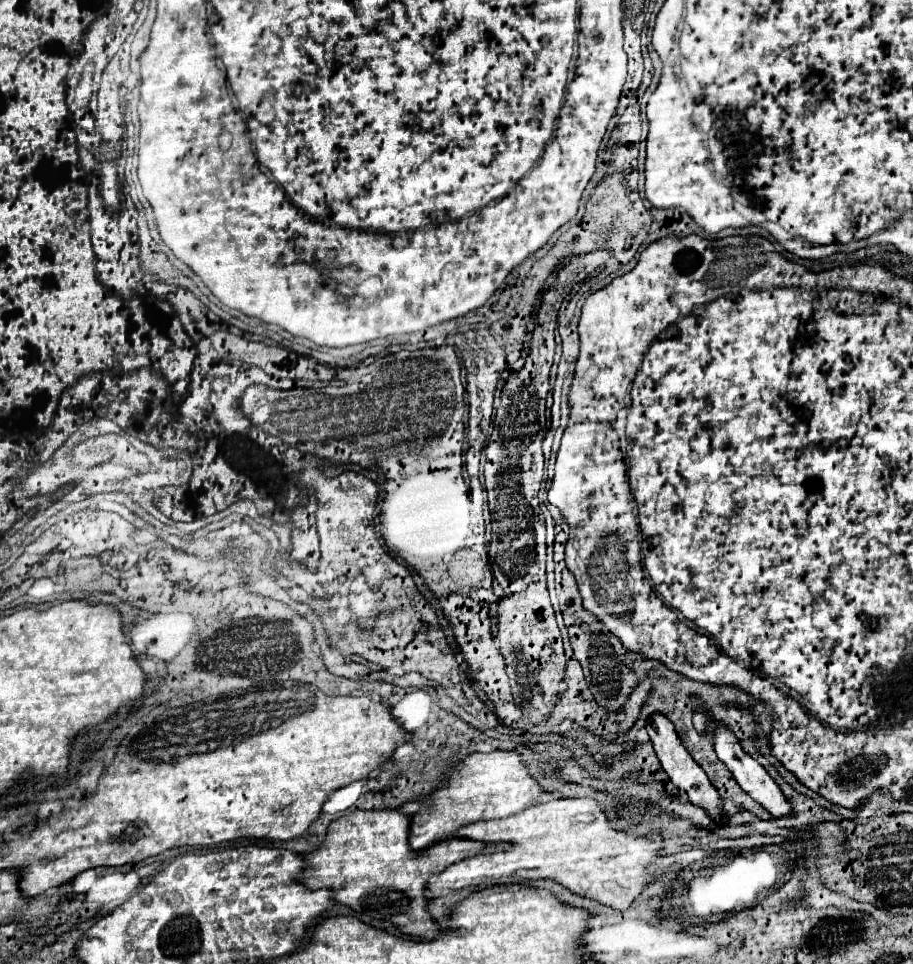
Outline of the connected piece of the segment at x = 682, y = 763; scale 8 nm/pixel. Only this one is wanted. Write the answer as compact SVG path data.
M655 712L655 714L647 720L645 728L647 728L647 732L649 732L649 738L651 738L651 744L653 744L653 748L655 748L655 754L657 754L657 758L659 758L663 770L665 770L667 776L671 778L671 782L673 782L677 788L685 790L685 792L689 794L689 800L691 800L693 804L705 808L713 820L719 820L721 814L723 814L723 802L721 802L717 790L711 786L707 774L701 770L701 766L689 756L689 752L687 752L685 746L681 744L679 736L677 736L677 732L675 732L675 728L673 728L673 722L671 722L665 714Z

